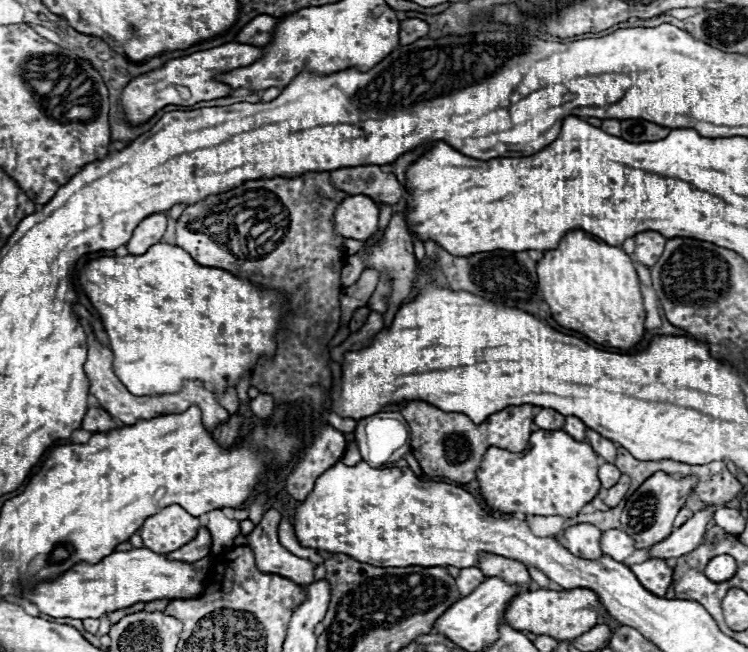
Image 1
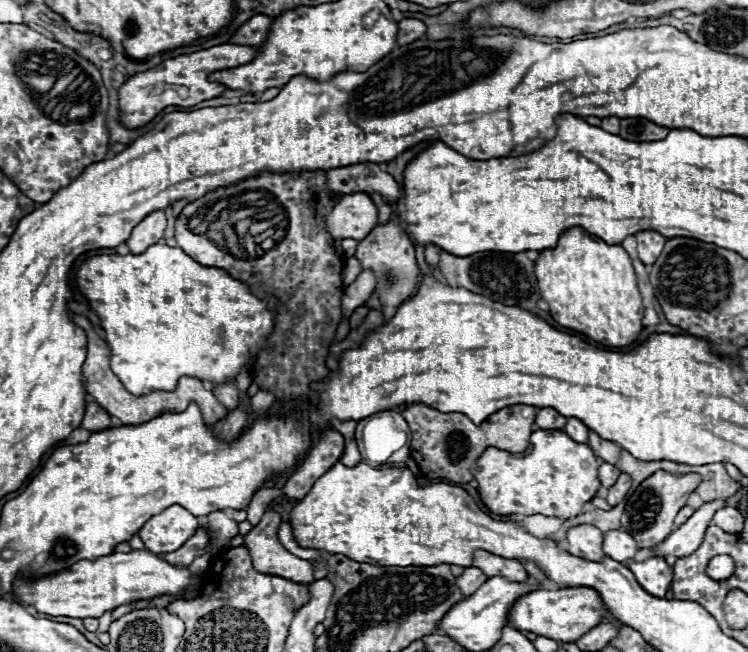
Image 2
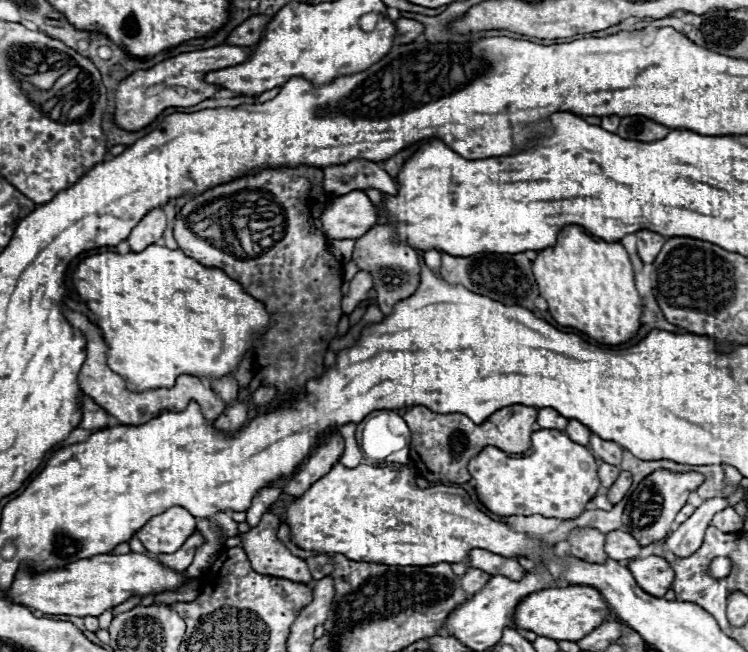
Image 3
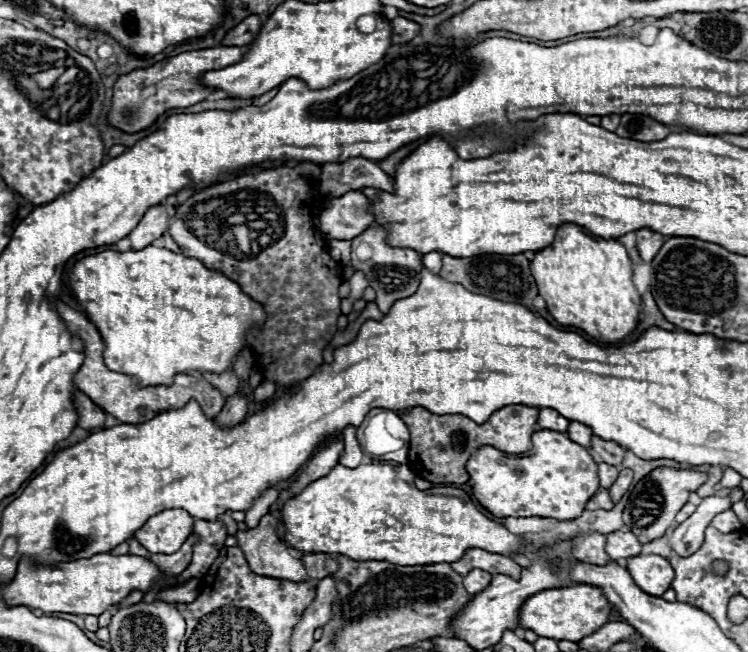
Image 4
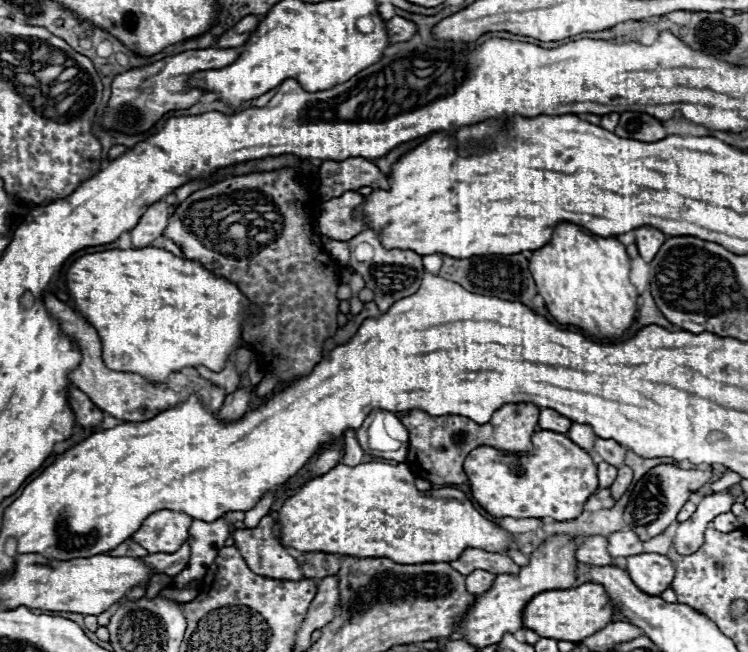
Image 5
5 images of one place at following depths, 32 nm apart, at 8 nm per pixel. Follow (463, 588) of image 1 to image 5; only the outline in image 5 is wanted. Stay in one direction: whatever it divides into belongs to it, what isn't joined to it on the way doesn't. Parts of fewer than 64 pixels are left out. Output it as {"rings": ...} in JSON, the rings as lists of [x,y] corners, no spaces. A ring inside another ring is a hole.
{"rings":[[[474,570],[472,574],[466,576],[466,588],[472,594],[484,594],[492,588],[496,574],[490,574],[486,570]]]}

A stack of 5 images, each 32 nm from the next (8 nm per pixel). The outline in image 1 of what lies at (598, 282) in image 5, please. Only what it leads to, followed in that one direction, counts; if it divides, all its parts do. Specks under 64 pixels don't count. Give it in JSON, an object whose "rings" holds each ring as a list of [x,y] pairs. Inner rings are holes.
{"rings":[[[570,230],[558,248],[544,252],[536,272],[542,296],[560,326],[576,330],[604,346],[628,350],[640,342],[646,318],[640,282],[630,256],[622,248],[608,246],[584,230]]]}

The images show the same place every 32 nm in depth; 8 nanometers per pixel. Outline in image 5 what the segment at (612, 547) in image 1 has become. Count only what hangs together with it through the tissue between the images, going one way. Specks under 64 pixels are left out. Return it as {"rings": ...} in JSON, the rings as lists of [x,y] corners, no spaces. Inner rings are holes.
{"rings":[[[620,530],[620,532],[612,532],[608,536],[608,552],[616,558],[616,556],[624,556],[628,558],[630,554],[642,554],[644,542],[632,532],[632,530]]]}

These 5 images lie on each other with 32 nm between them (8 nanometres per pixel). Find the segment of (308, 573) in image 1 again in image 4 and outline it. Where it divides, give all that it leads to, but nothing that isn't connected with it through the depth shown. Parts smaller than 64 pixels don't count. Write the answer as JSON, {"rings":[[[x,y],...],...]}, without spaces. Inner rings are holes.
{"rings":[[[266,514],[252,530],[238,530],[234,536],[250,568],[270,578],[290,578],[292,582],[308,580],[304,564],[290,556],[288,546],[276,534],[278,518]]]}

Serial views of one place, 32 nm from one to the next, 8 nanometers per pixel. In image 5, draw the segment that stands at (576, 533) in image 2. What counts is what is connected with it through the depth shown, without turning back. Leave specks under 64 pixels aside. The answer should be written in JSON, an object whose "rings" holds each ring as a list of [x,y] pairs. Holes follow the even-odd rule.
{"rings":[[[586,536],[582,546],[576,550],[576,558],[582,564],[590,564],[590,566],[612,566],[616,564],[616,560],[608,554],[608,540],[604,536]]]}

